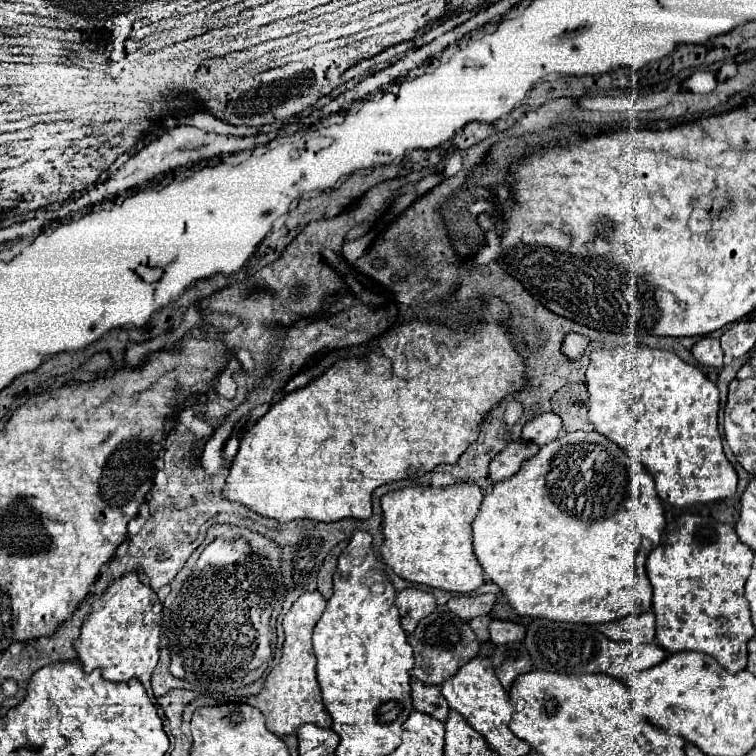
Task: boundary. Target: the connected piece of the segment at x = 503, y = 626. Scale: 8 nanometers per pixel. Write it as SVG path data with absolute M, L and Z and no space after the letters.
M494 619L490 623L490 639L498 645L504 643L514 643L514 641L522 641L524 639L524 627L512 621L502 621L502 619Z

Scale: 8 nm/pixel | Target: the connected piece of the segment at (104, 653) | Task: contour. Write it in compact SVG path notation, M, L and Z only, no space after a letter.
M128 573L106 589L106 593L92 605L80 629L80 639L74 645L84 671L102 669L108 681L140 679L148 689L152 669L160 657L160 623L162 601L156 597L150 585L144 585L136 573Z

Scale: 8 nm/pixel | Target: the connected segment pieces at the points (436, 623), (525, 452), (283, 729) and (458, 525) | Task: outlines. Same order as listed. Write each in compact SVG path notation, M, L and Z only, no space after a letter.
M434 611L426 619L422 619L416 631L408 635L408 643L412 645L414 659L416 659L410 677L434 685L440 685L444 679L452 677L464 663L474 659L478 653L478 639L474 631L464 619L458 619L450 611Z
M512 441L504 451L500 451L492 459L492 463L490 463L490 475L488 477L492 479L492 483L498 483L498 481L504 481L504 479L512 477L520 469L522 461L530 459L532 455L536 455L538 449L540 447L536 443Z
M318 591L304 593L294 601L292 609L286 613L286 617L282 621L284 635L286 635L282 659L268 673L262 691L258 695L242 699L244 703L254 705L264 713L268 729L276 735L292 735L304 723L314 723L322 729L332 727L332 719L322 705L320 687L318 687L316 669L314 669L316 667L316 657L314 657L314 651L312 651L312 629L318 623L318 619L322 617L324 607L326 607L326 599Z
M476 483L450 487L406 487L382 497L382 561L402 579L450 593L472 593L484 583L484 571L472 551L472 521L482 503Z

